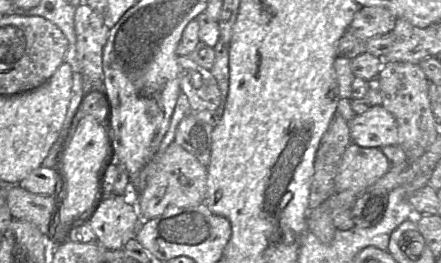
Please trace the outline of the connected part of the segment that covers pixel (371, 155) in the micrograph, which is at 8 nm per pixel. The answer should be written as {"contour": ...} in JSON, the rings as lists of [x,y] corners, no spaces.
{"contour":[[[351,142],[343,152],[335,177],[336,192],[363,192],[391,167],[380,148],[363,147]]]}

